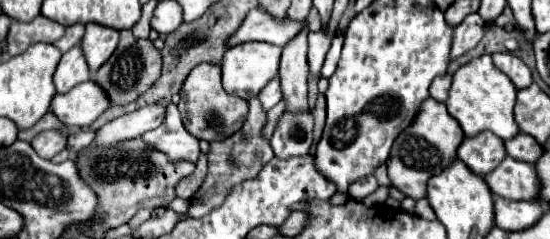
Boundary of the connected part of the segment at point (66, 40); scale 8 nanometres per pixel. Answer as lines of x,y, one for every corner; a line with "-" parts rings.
81,23
71,25
71,27
65,31
65,35
63,35
55,45
65,53
65,51
69,51
71,47
75,47
77,43
81,43
81,39
83,39
83,31
85,31
85,25
81,25

